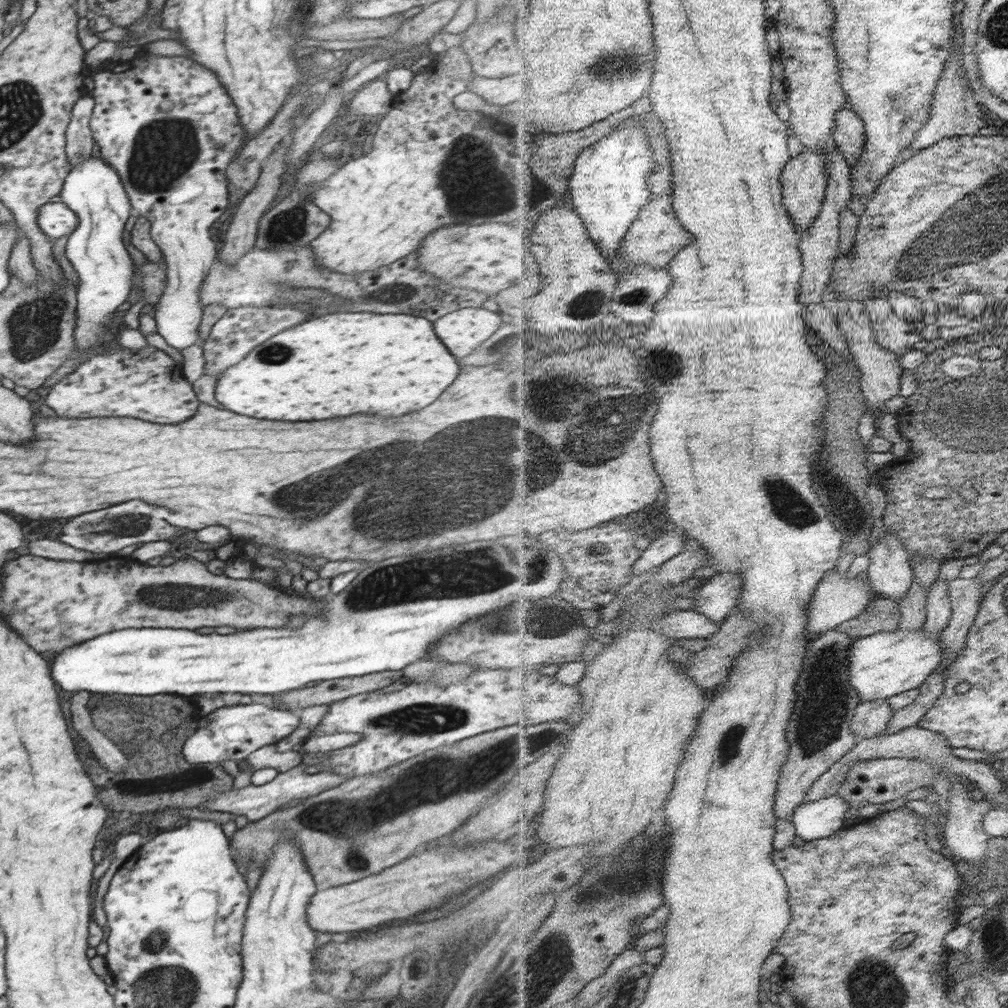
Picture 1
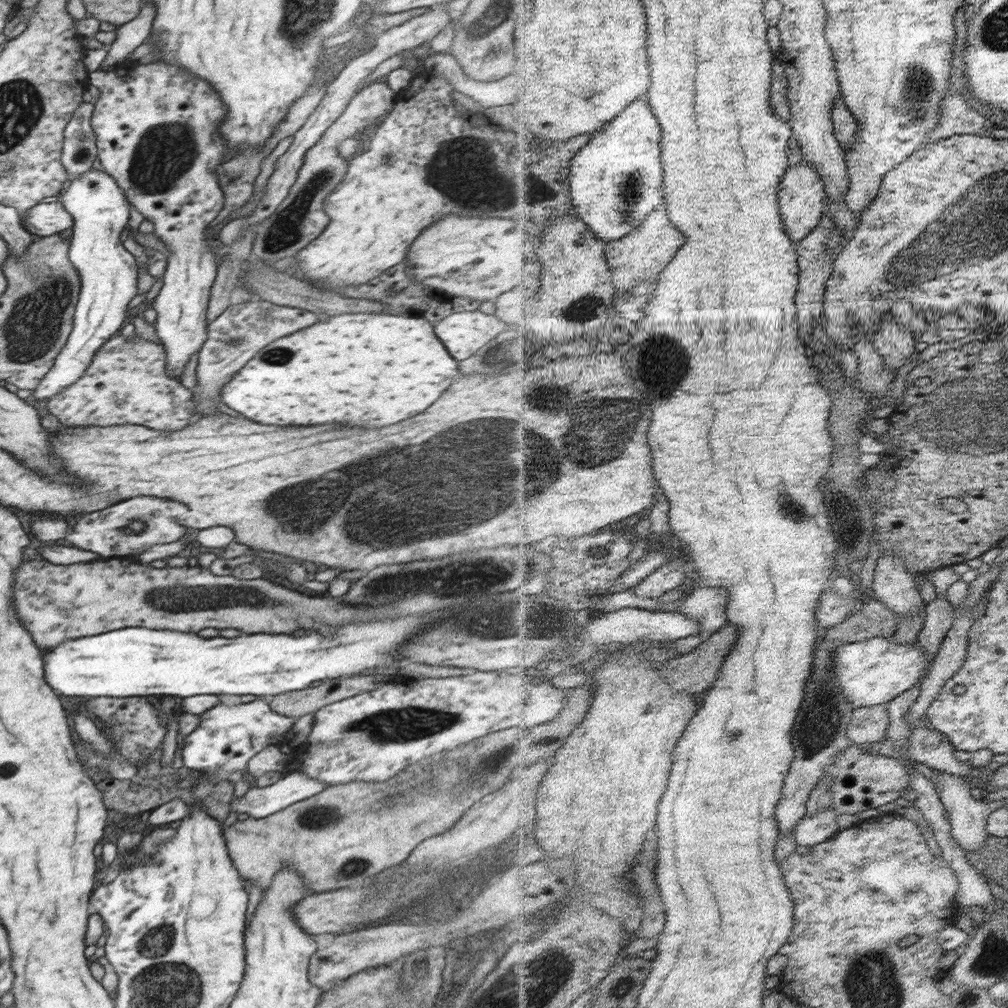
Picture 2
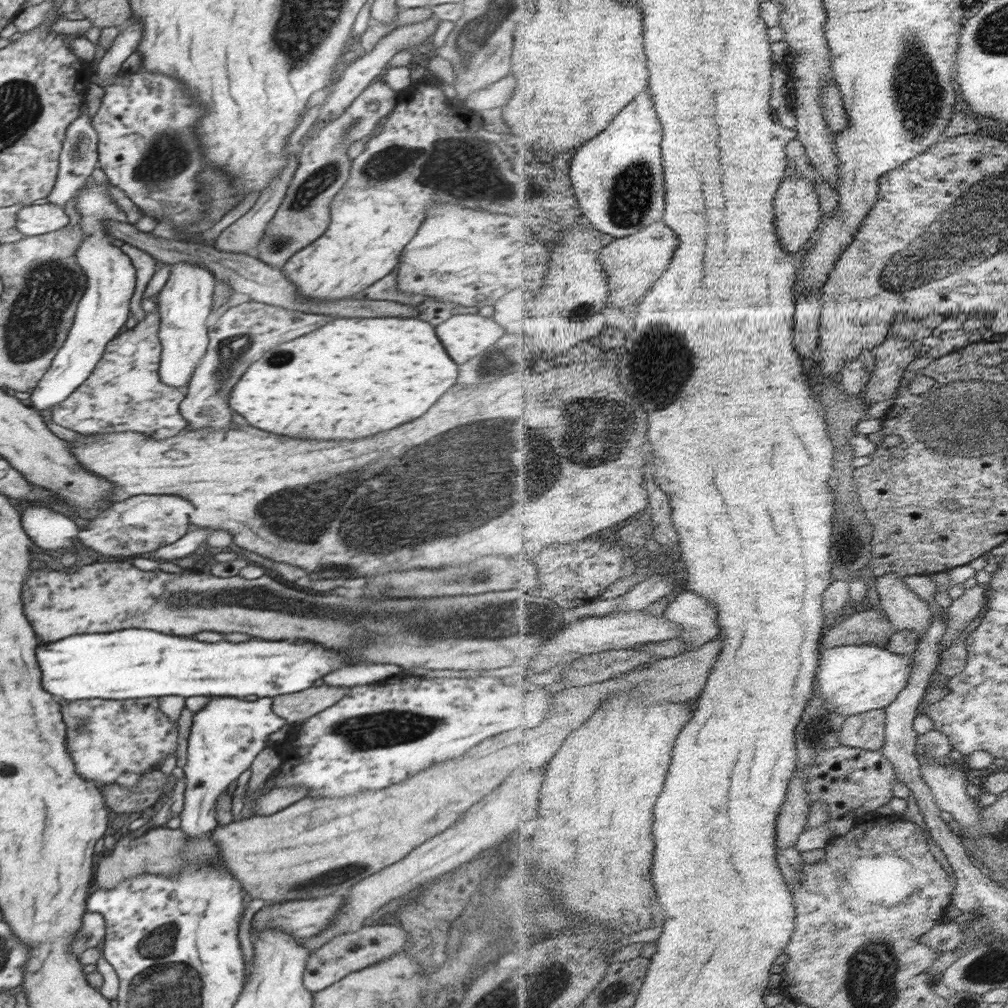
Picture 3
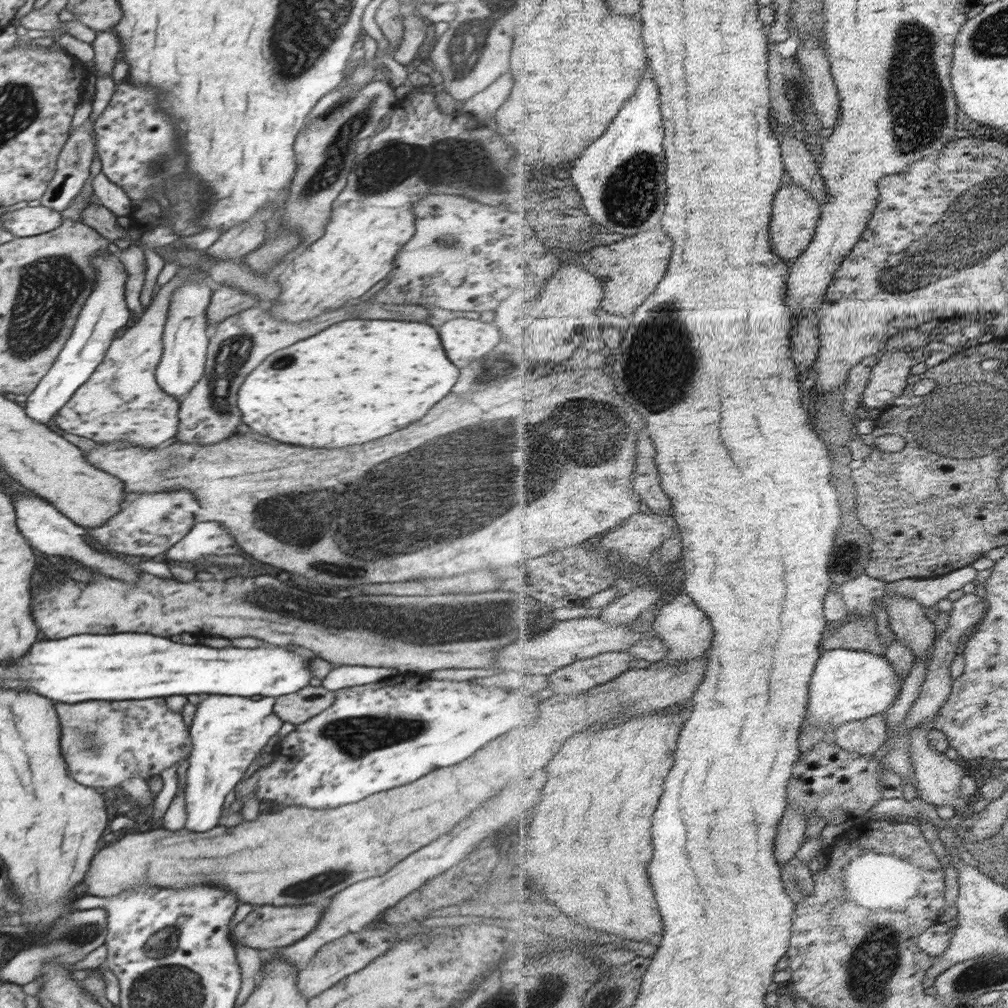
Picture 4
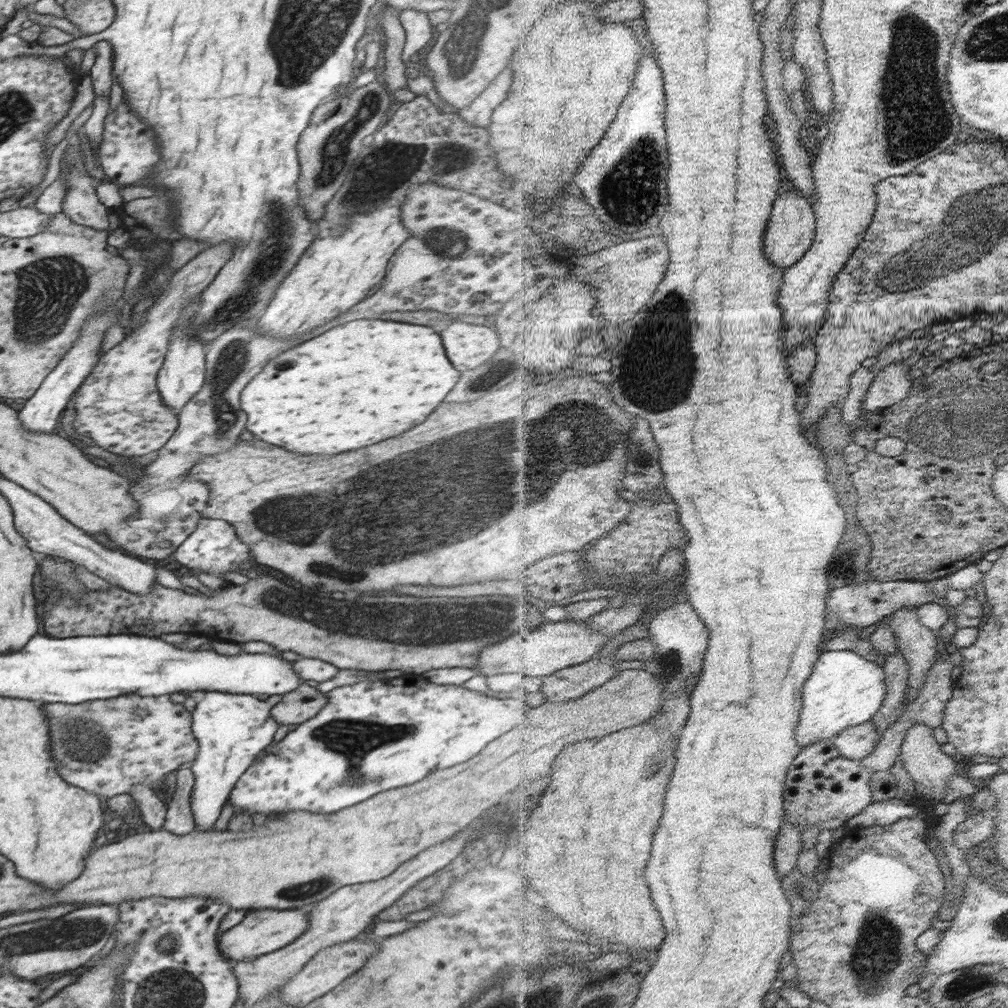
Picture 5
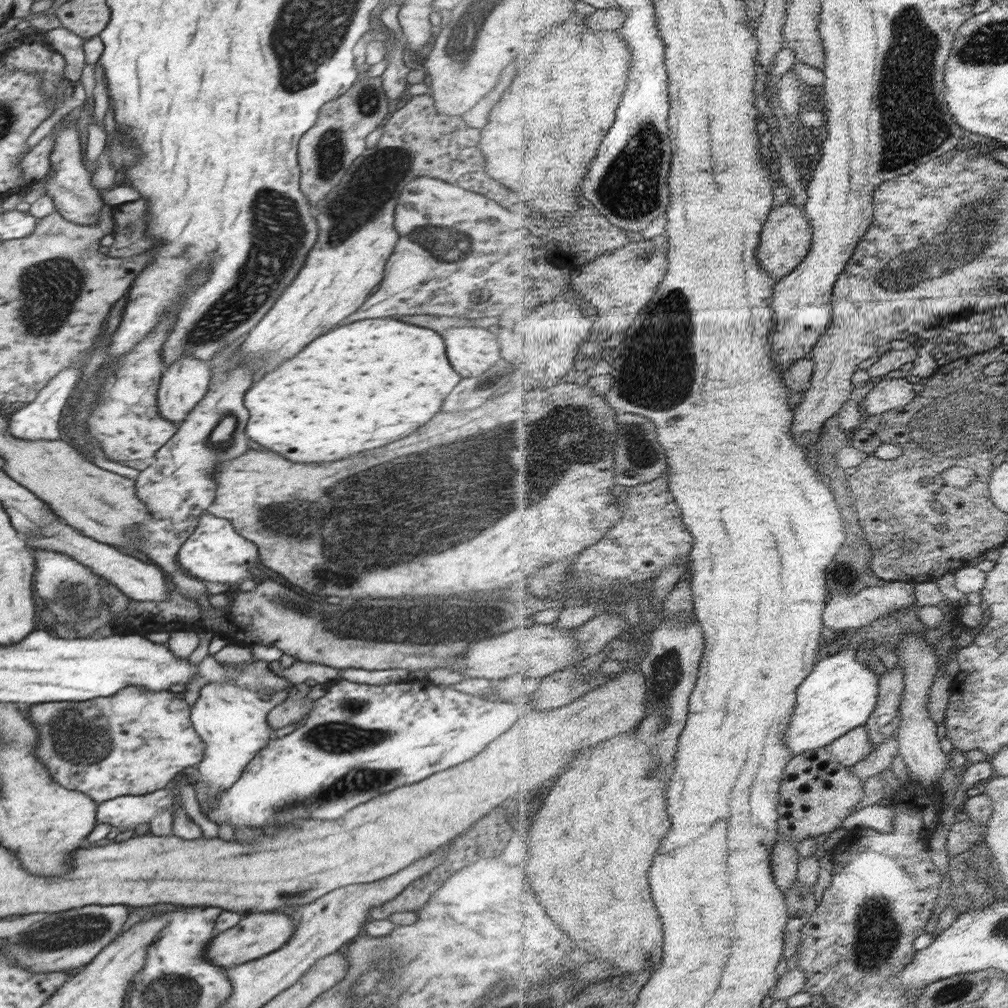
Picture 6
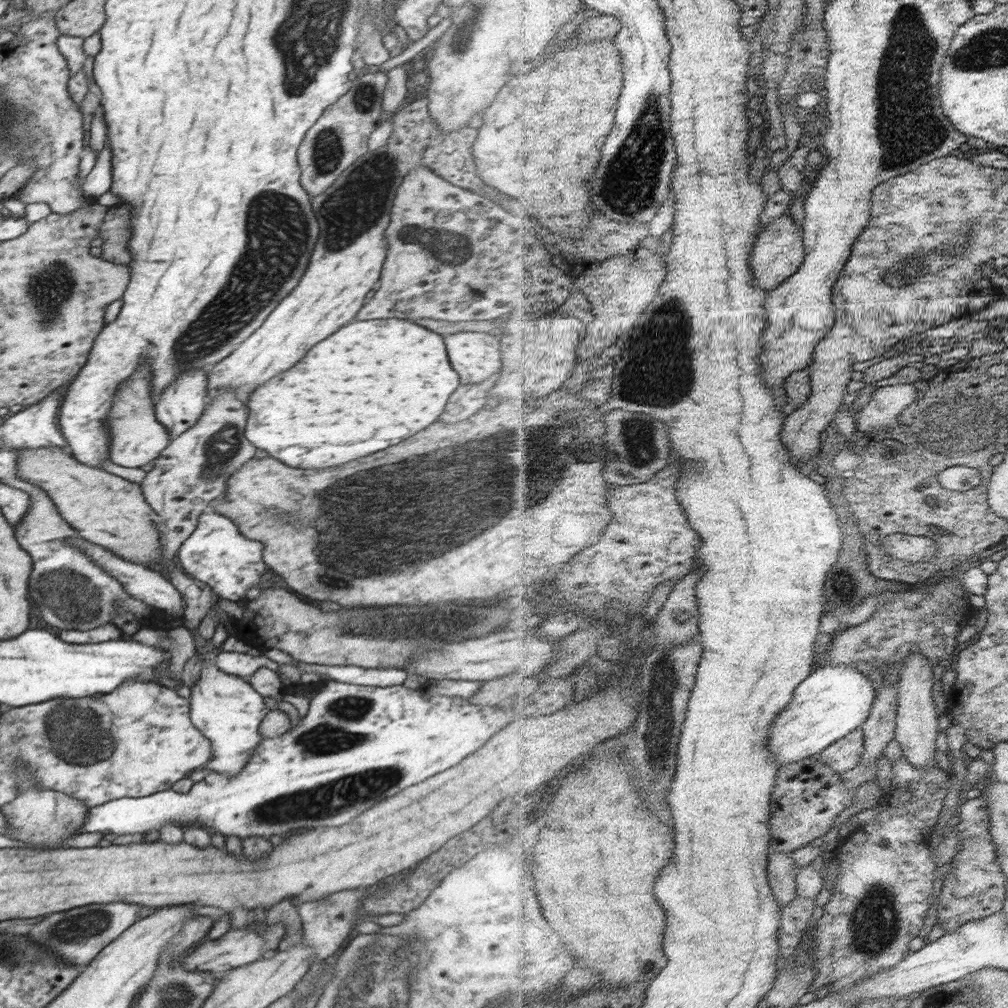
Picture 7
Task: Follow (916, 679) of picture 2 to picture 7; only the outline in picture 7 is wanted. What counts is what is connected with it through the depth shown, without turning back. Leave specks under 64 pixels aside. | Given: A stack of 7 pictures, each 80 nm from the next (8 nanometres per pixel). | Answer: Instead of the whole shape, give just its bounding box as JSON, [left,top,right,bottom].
[771,664,878,765]

